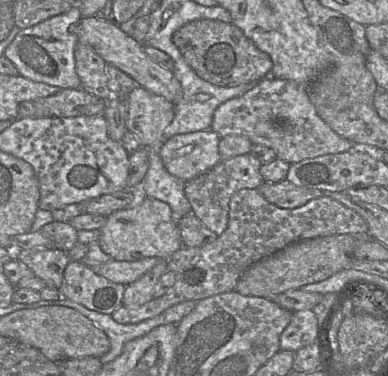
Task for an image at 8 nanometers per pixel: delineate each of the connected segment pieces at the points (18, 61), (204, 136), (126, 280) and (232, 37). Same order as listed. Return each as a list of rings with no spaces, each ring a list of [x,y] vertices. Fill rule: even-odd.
[[[78,5],[66,13],[51,17],[32,27],[21,29],[7,46],[4,56],[29,80],[60,89],[81,88],[76,71],[75,48],[79,44],[78,24],[82,19]]]
[[[212,129],[177,134],[165,140],[160,156],[170,174],[189,181],[220,162],[220,139]]]
[[[146,257],[135,261],[112,260],[91,268],[96,274],[114,283],[123,284],[126,287],[142,277],[159,260],[157,257]]]
[[[210,19],[194,20],[177,29],[172,40],[196,74],[218,86],[236,87],[258,82],[267,77],[273,67],[270,56],[258,49],[233,23]]]

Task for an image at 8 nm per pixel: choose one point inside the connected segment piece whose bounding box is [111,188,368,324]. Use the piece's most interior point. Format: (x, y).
(256, 228)

